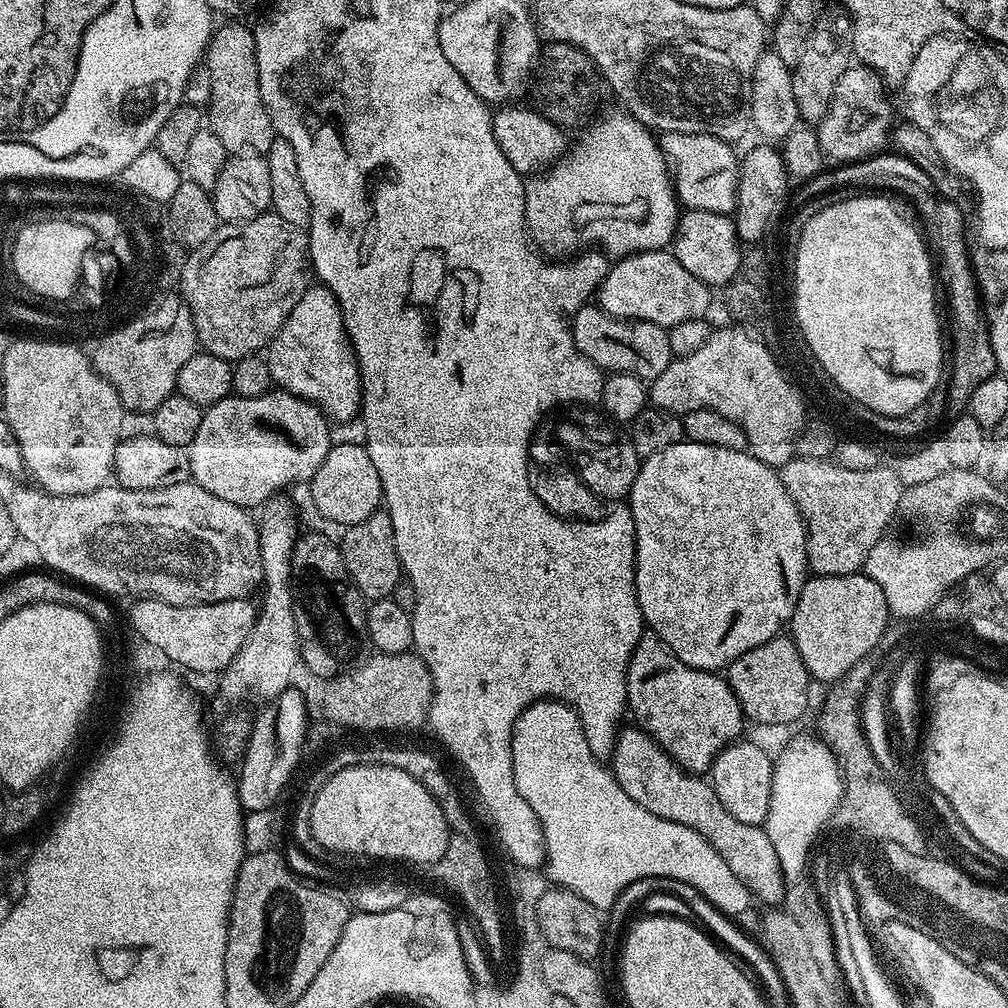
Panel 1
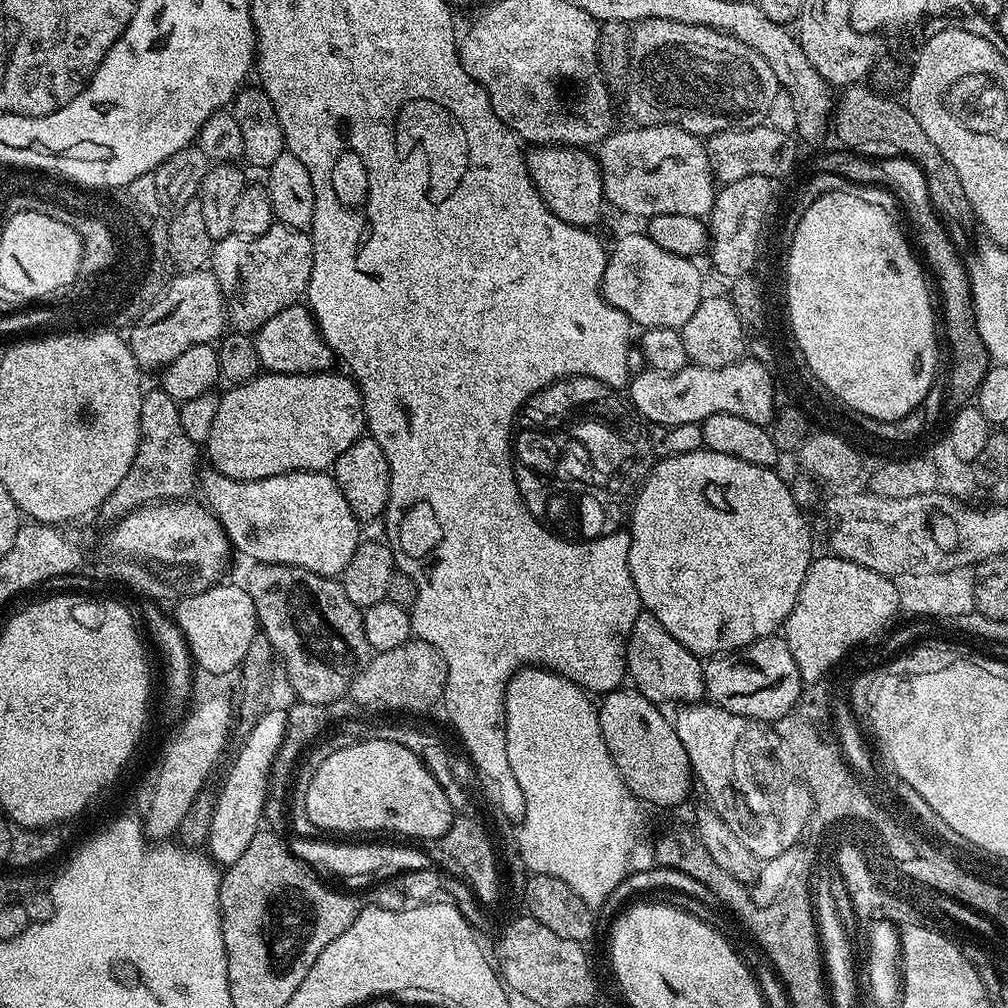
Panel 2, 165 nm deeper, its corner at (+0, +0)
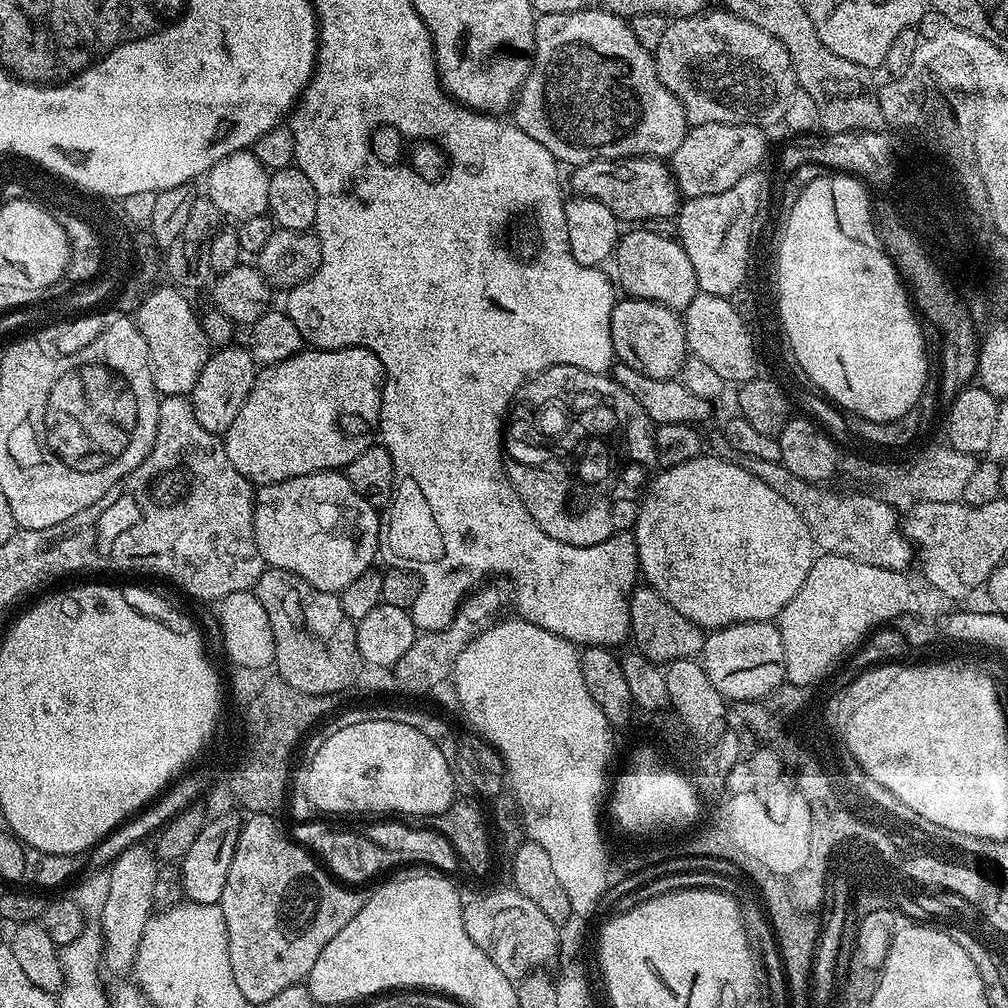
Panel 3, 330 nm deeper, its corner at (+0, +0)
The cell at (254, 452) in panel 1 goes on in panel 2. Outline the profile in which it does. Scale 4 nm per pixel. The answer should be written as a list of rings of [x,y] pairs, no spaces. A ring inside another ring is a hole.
[[[329,370],[327,372],[270,372],[254,377],[250,382],[229,387],[228,393],[220,396],[218,415],[214,417],[214,430],[210,430],[210,438],[206,445],[206,456],[210,459],[211,467],[217,468],[222,474],[226,474],[235,480],[257,480],[258,478],[270,478],[287,472],[322,472],[331,469],[336,459],[343,454],[354,441],[360,439],[365,431],[364,422],[364,396],[360,392],[351,375],[343,371]]]

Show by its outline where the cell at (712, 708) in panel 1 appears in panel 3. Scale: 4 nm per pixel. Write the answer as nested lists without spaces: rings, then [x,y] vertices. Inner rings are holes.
[[[647,586],[633,587],[628,597],[630,606],[630,640],[635,651],[640,652],[648,660],[659,666],[667,666],[674,660],[690,660],[699,657],[704,650],[705,629],[699,628],[690,618],[682,618],[666,598],[659,596]]]

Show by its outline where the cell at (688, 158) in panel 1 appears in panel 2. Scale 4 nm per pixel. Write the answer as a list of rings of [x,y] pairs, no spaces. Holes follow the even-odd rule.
[[[675,124],[631,127],[613,131],[598,145],[605,201],[628,216],[690,214],[707,217],[716,201],[718,181],[712,174],[705,141]]]

